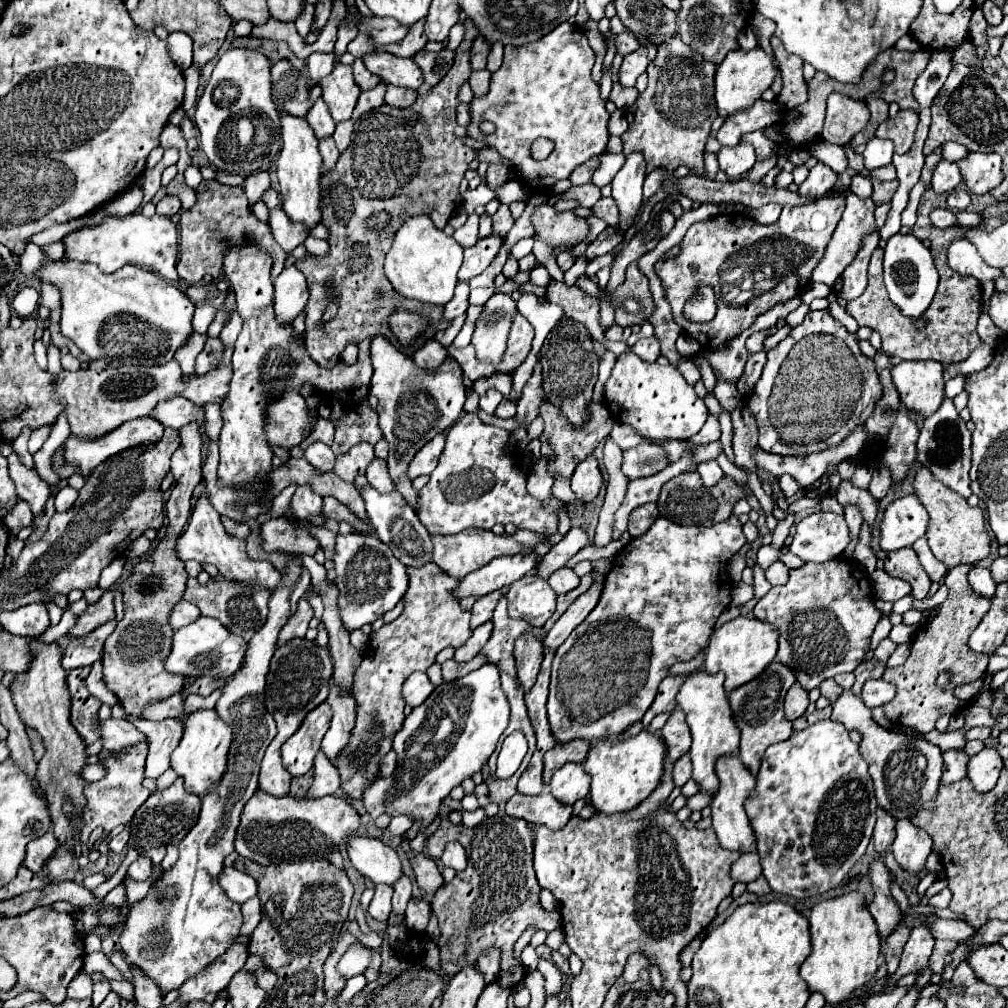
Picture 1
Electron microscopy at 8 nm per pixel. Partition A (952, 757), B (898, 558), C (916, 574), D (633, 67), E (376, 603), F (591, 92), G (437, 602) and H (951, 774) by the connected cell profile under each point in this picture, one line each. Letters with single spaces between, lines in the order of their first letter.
A H
B C
D
E
F
G

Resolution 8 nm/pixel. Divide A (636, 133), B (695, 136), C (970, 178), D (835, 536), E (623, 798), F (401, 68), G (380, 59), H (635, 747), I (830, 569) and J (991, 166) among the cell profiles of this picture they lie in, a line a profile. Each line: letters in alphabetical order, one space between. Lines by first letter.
A B
C J
D
E H
F G
I

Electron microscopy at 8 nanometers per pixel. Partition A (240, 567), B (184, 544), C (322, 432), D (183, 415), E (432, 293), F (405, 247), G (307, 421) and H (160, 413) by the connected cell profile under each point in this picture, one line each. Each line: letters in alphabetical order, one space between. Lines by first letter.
A B
C
D H
E F
G

